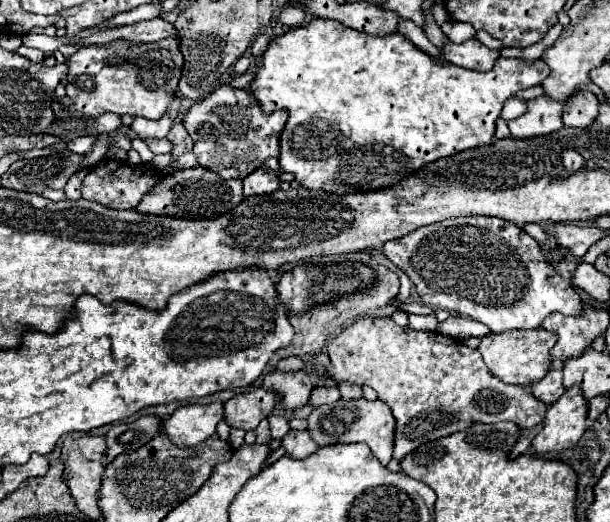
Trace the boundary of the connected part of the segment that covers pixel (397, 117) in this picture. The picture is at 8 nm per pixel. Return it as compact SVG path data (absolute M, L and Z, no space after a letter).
M312 18L308 24L292 28L288 32L284 32L282 36L276 36L268 44L268 48L264 50L262 60L258 64L258 70L254 74L254 80L248 86L248 90L254 94L258 106L262 108L262 112L266 112L266 114L272 114L274 110L286 110L288 112L286 126L284 126L284 130L280 134L280 156L278 156L280 168L286 170L286 172L296 174L296 180L304 188L336 192L336 194L348 194L348 192L370 192L370 190L386 188L390 184L400 182L402 178L406 178L408 174L412 174L414 170L422 168L428 162L434 162L434 160L444 158L444 156L452 156L452 154L462 152L466 148L476 148L476 146L490 144L492 138L494 138L496 120L498 120L500 112L502 112L504 102L522 88L542 84L548 74L550 74L550 68L542 60L534 60L534 62L526 64L524 60L516 60L516 58L498 58L490 72L474 72L474 70L458 68L454 64L438 64L430 56L420 52L404 34L388 34L386 38L380 38L380 36L370 36L370 34L346 28L346 26L342 26L338 22L332 22L332 20Z

